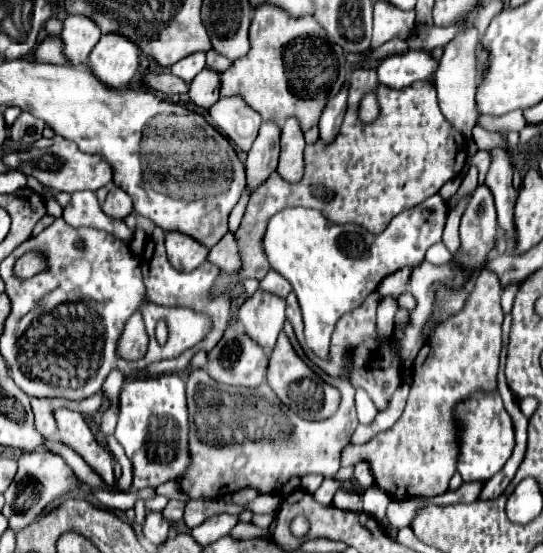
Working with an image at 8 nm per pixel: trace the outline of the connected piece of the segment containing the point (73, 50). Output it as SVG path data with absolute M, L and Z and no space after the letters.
M68 16L64 20L62 30L62 44L64 44L64 58L72 66L80 66L86 62L90 50L98 44L100 28L86 16Z

